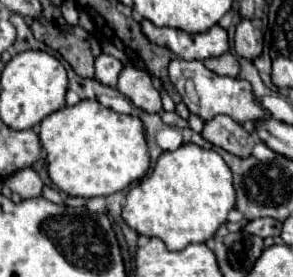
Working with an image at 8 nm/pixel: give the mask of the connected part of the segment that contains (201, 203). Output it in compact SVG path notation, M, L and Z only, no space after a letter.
M185 143L175 151L161 153L151 177L141 179L135 187L129 189L127 203L121 215L123 221L139 235L157 237L167 245L169 251L181 251L191 243L205 243L209 237L213 237L219 225L227 221L227 213L233 209L233 205L235 205L233 179L221 155L213 149L201 149L199 145Z

